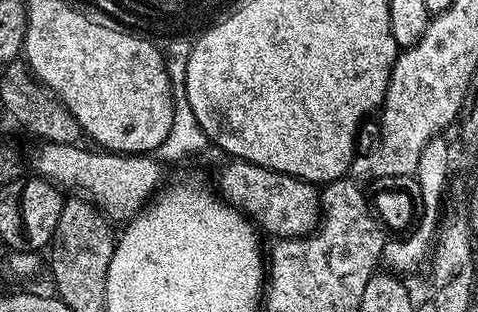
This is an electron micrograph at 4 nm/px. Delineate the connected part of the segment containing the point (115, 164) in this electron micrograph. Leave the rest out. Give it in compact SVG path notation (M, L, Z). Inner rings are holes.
M47 142L33 154L32 173L52 182L65 192L76 192L88 200L110 223L128 223L166 181L162 163L149 154L114 154L97 148L84 150L84 145ZM71 190L71 191L68 191Z

